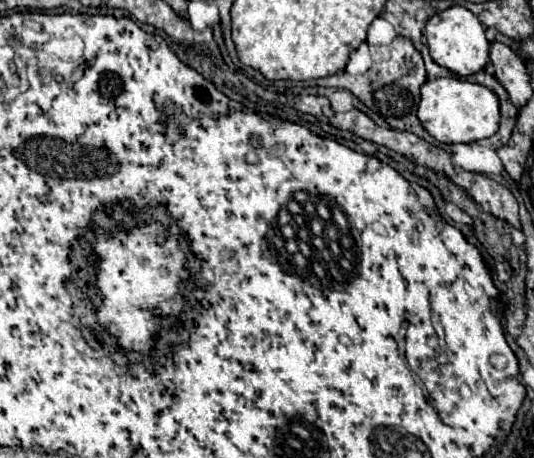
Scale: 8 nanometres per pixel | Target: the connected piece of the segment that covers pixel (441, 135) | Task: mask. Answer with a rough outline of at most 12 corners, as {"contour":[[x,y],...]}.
{"contour":[[463,78],[421,86],[417,118],[441,144],[499,130],[499,100]]}

